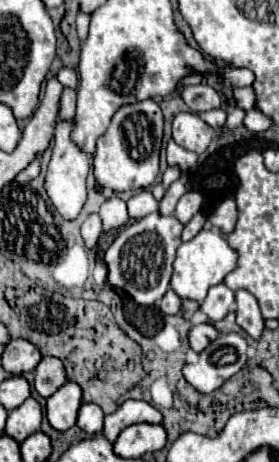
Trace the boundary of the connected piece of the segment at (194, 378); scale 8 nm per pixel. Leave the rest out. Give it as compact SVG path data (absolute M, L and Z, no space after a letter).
M227 333L227 335L219 335L205 351L199 353L199 361L195 365L185 365L183 367L183 375L185 379L201 393L211 393L217 387L223 385L223 381L227 381L229 377L233 377L235 373L239 373L245 365L247 365L247 341L237 335L237 333Z

